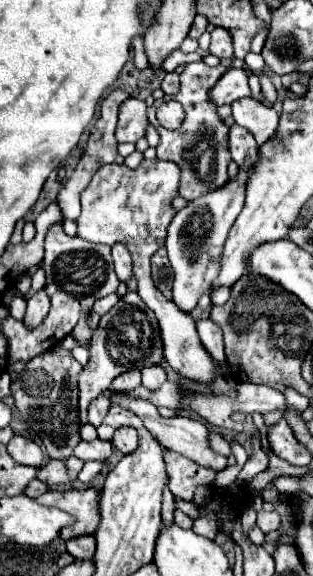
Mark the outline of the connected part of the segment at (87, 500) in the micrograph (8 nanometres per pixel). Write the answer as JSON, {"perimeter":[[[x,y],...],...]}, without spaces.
{"perimeter":[[[66,490],[66,492],[44,492],[36,498],[44,506],[56,506],[76,518],[72,528],[64,528],[60,538],[70,540],[78,536],[94,536],[100,524],[100,492],[86,490]]]}

